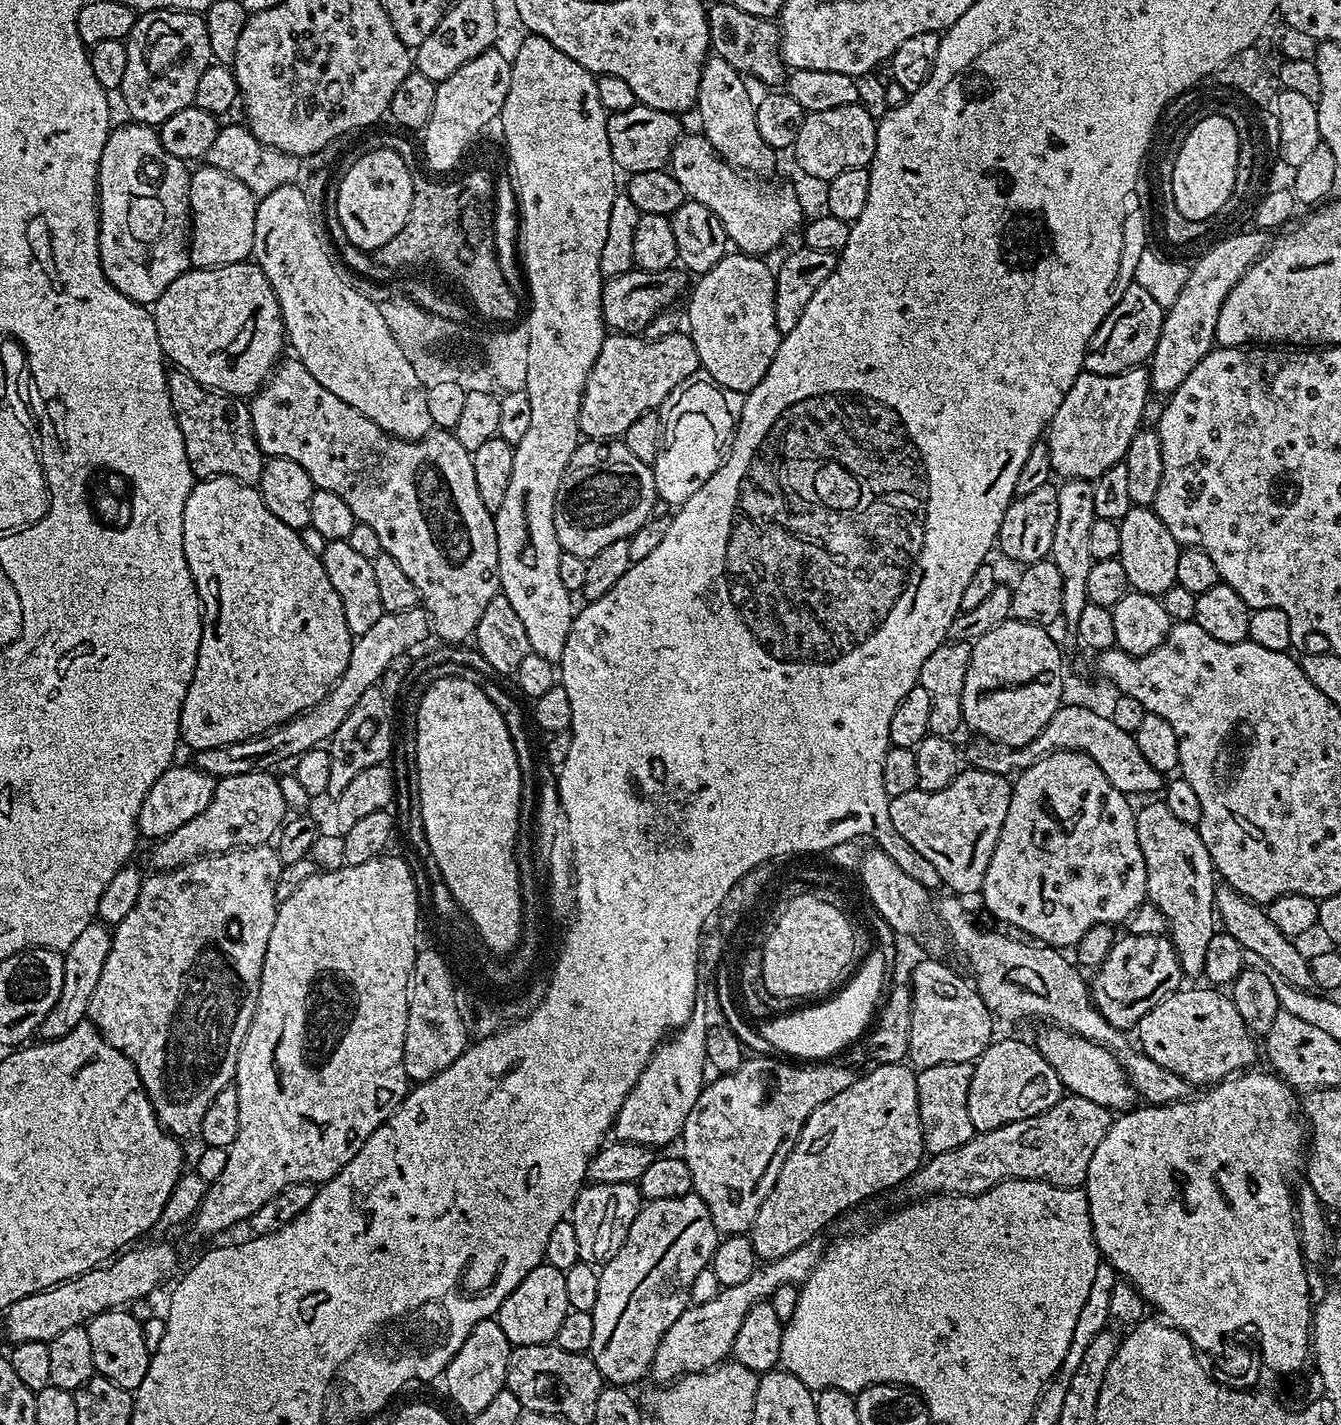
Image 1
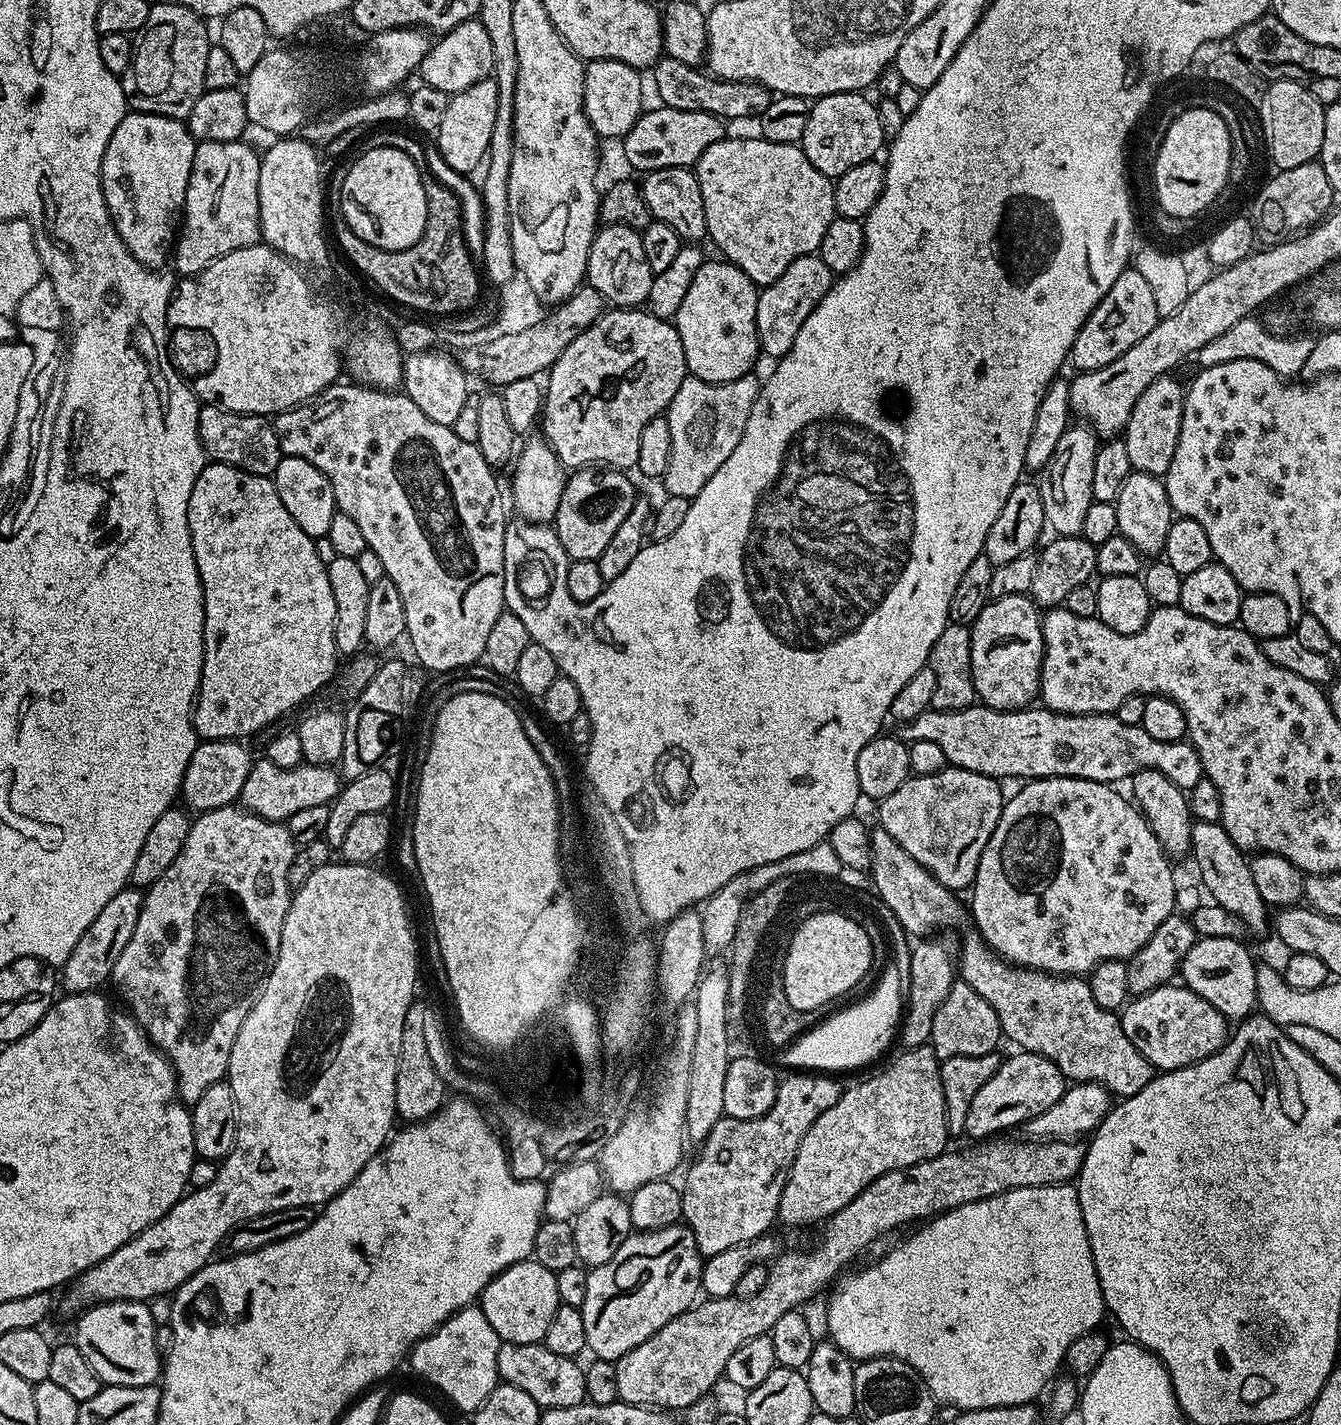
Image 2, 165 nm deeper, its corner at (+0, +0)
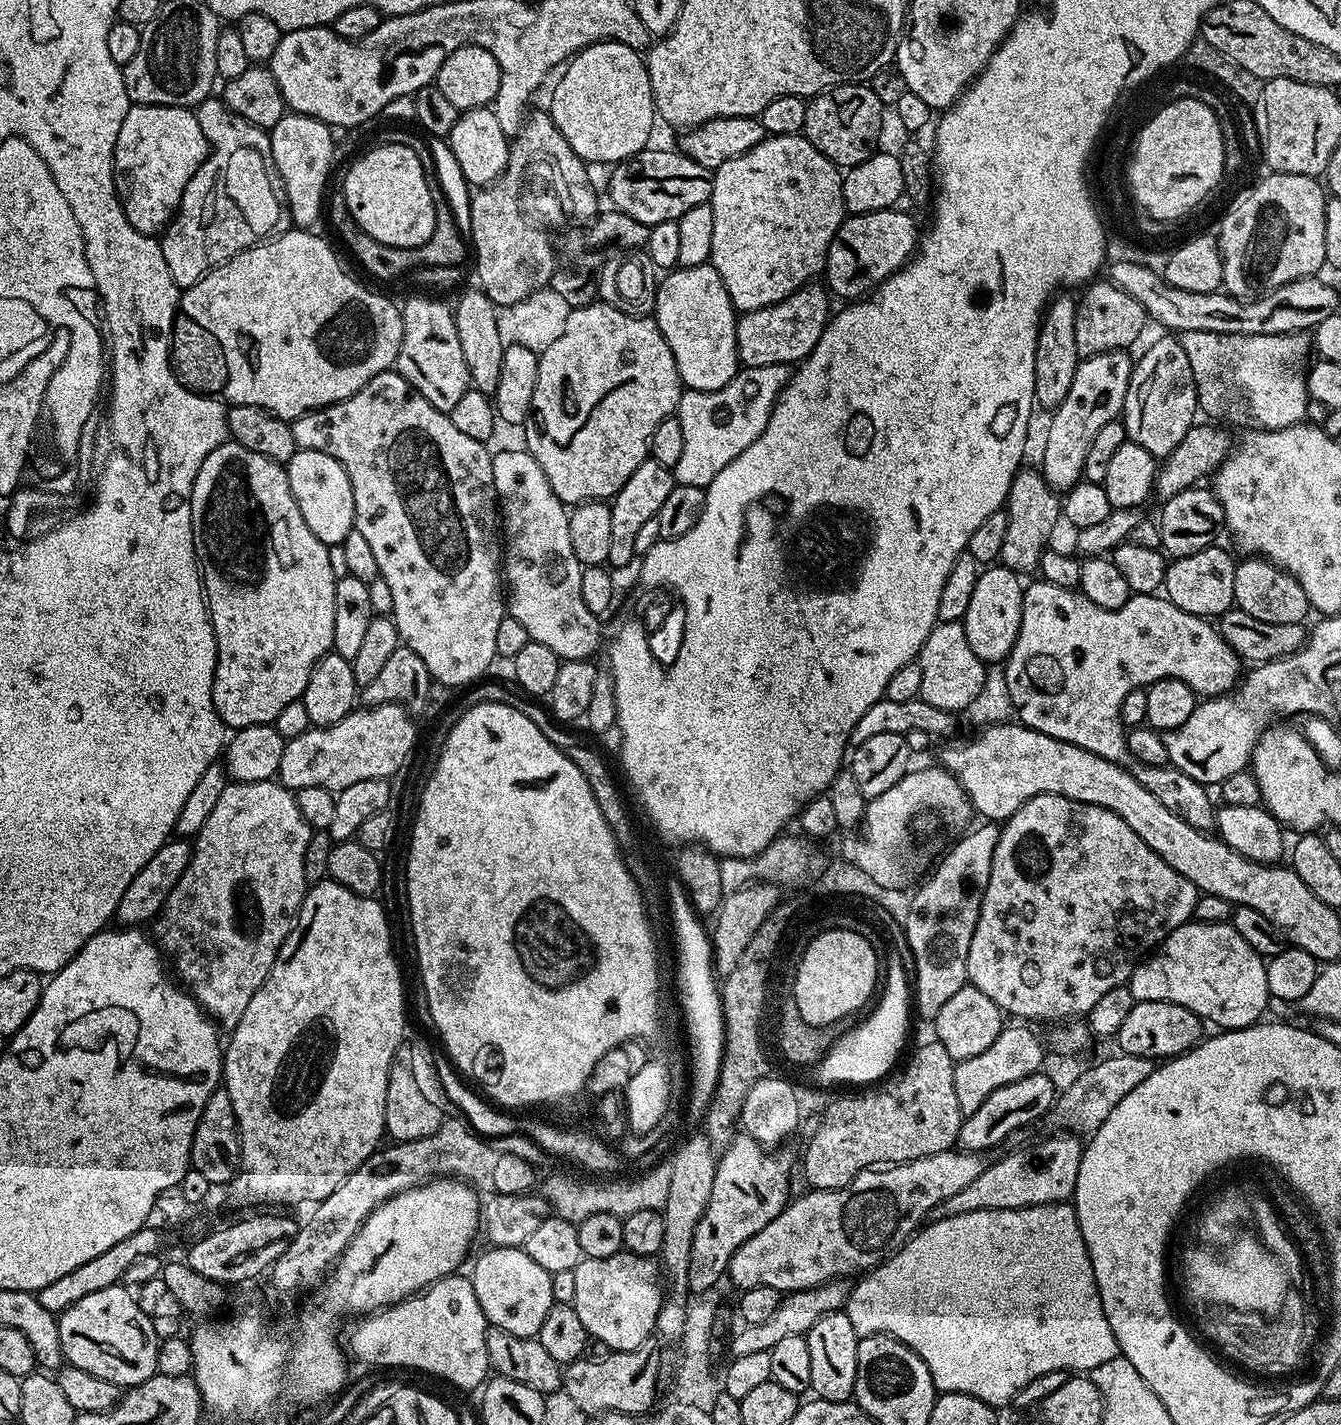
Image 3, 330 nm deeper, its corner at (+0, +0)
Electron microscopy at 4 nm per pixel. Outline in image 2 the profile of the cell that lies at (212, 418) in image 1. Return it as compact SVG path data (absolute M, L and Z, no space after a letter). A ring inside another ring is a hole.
M208 402L201 407L198 434L205 457L218 464L229 464L250 474L272 478L284 452L278 446L276 425L269 417L251 416L248 412L231 412L220 405Z

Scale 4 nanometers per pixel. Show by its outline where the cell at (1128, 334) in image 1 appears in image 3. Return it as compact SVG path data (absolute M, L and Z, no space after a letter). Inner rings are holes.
M1092 282L1083 289L1084 297L1079 297L1076 306L1076 317L1074 318L1074 338L1078 341L1078 350L1081 357L1097 356L1103 352L1119 352L1121 350L1131 349L1132 343L1140 336L1140 331L1146 323L1144 308L1139 304L1137 298L1132 298L1130 294L1111 282L1096 284Z

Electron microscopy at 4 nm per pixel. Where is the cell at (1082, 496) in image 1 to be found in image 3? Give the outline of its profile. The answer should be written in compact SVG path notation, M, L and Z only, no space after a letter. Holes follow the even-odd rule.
M1128 350L1119 352L1103 352L1097 356L1085 356L1081 359L1078 370L1074 370L1074 382L1070 382L1070 394L1062 398L1062 402L1052 412L1050 435L1047 436L1045 460L1042 463L1042 475L1047 484L1063 494L1075 484L1081 483L1084 475L1084 459L1086 450L1090 450L1090 442L1094 442L1094 434L1106 426L1106 422L1117 419L1124 411L1126 390L1132 377L1134 367L1133 353Z

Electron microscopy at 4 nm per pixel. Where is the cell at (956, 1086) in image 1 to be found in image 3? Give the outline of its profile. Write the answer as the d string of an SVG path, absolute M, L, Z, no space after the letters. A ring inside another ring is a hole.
M1005 1026L994 1038L994 1043L982 1054L974 1054L974 1058L955 1061L954 1070L954 1095L958 1097L958 1110L961 1117L974 1114L994 1090L1001 1086L1010 1086L1010 1082L1018 1082L1018 1078L1026 1078L1030 1074L1041 1071L1044 1065L1044 1048L1040 1040L1031 1032L1031 1027L1012 1028Z

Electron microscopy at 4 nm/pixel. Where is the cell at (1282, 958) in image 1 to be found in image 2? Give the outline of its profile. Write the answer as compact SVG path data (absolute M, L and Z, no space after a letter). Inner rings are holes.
M1195 821L1191 828L1191 855L1200 872L1202 882L1209 890L1213 903L1242 918L1251 935L1262 935L1270 928L1270 910L1254 883L1251 863L1245 853L1234 846L1233 840L1220 824Z

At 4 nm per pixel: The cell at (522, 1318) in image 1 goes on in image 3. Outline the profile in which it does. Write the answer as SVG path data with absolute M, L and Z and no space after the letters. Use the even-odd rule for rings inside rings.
M488 1246L485 1249L485 1252L477 1258L472 1272L470 1271L474 1294L478 1294L478 1306L482 1306L482 1314L493 1328L501 1328L515 1336L539 1337L542 1321L546 1319L546 1314L550 1314L554 1303L550 1294L552 1273L542 1270L542 1266L538 1266L538 1262L534 1262L534 1258L530 1258L530 1254L526 1254L523 1247L494 1248Z

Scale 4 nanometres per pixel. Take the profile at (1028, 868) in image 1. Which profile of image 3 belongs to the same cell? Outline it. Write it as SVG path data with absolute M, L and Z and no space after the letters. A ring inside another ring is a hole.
M1038 794L1030 798L1015 812L1009 820L1003 821L1000 828L998 846L994 846L994 862L990 866L990 882L986 882L986 894L982 898L982 906L978 914L978 926L974 930L974 938L970 938L970 954L968 955L967 983L973 984L986 998L991 998L1000 1007L1001 1012L1009 1017L1021 1016L1021 1021L1052 1020L1051 1022L1067 1022L1073 1018L1083 1017L1102 994L1109 990L1127 985L1138 961L1145 954L1151 953L1178 926L1189 923L1196 911L1196 887L1193 886L1178 870L1171 868L1118 814L1106 810L1102 806L1094 806L1086 802L1071 800L1058 794Z

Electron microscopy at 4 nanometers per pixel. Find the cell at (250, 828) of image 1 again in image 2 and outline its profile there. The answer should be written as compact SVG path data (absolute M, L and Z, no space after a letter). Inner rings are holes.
M260 758L253 763L250 774L246 776L239 803L256 816L287 822L291 816L298 814L298 810L322 806L335 800L341 787L341 777L331 767L323 764L302 763L297 768L283 768L274 766L274 762L267 758Z

